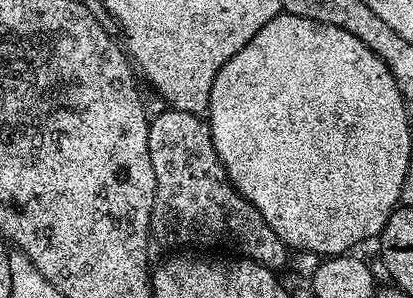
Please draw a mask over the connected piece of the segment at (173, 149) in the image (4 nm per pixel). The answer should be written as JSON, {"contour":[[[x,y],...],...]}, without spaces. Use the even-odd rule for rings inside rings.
{"contour":[[[165,110],[158,117],[150,120],[148,130],[148,154],[152,158],[152,171],[156,174],[156,194],[152,206],[150,231],[153,239],[167,244],[170,250],[198,250],[194,248],[210,248],[217,240],[226,236],[226,227],[238,228],[246,232],[246,260],[254,260],[266,268],[281,270],[288,264],[288,249],[282,239],[264,222],[260,210],[252,206],[234,188],[234,183],[228,178],[224,166],[214,149],[209,123],[201,115],[192,112],[175,112]]]}

